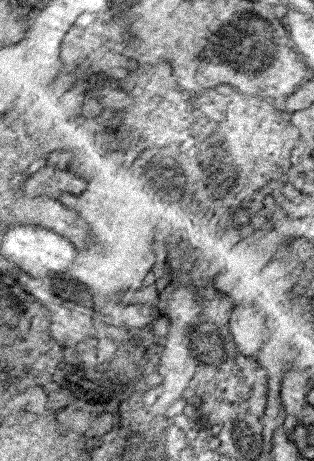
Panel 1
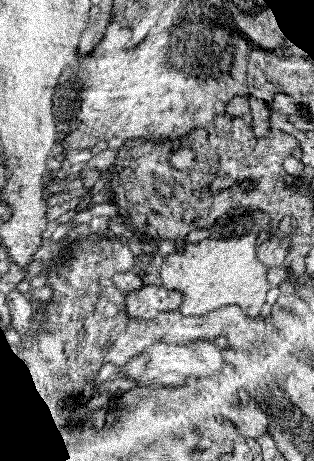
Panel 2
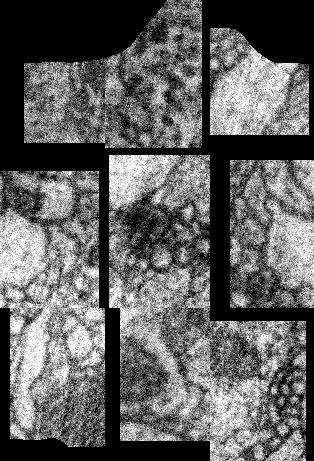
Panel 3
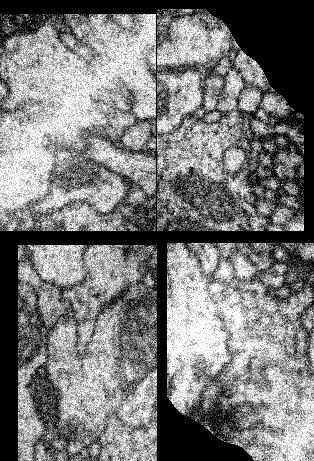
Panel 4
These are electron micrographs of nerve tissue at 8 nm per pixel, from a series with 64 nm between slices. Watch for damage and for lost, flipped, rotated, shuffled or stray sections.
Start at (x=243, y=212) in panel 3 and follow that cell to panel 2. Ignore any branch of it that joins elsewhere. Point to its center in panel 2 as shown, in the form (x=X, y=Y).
(x=124, y=283)

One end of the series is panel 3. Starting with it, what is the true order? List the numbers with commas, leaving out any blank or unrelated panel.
3, 1, 4, 2

